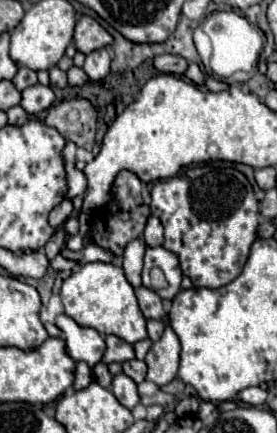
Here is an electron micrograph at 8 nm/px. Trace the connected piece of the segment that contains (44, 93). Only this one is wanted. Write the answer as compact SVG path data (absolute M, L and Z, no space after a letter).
M34 85L34 87L26 87L22 91L22 107L30 113L30 115L40 115L42 111L50 109L56 101L56 95L50 87L44 85Z

